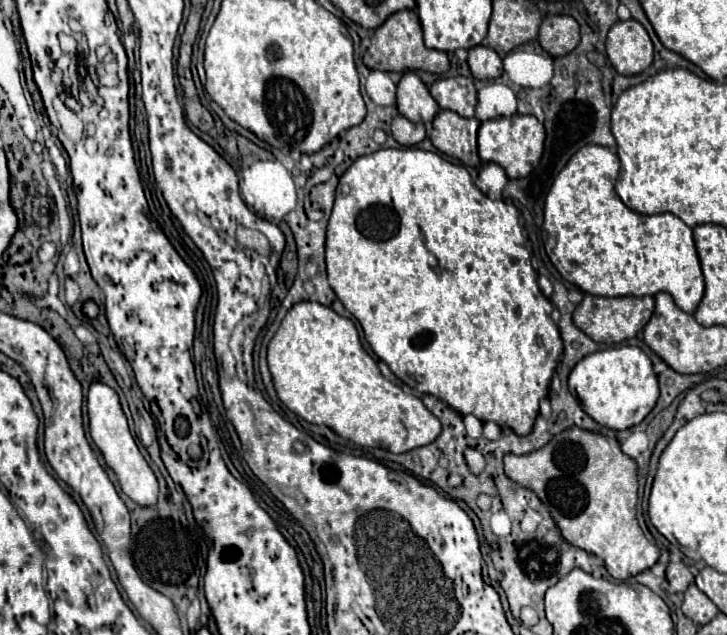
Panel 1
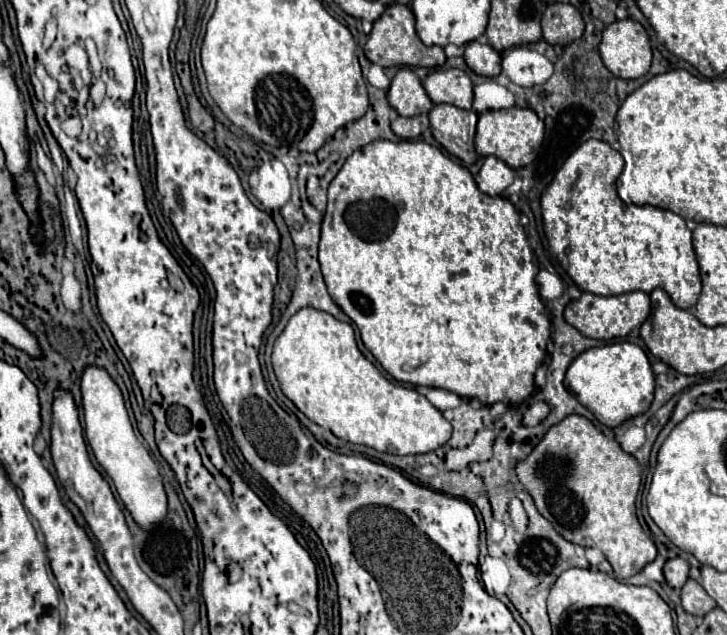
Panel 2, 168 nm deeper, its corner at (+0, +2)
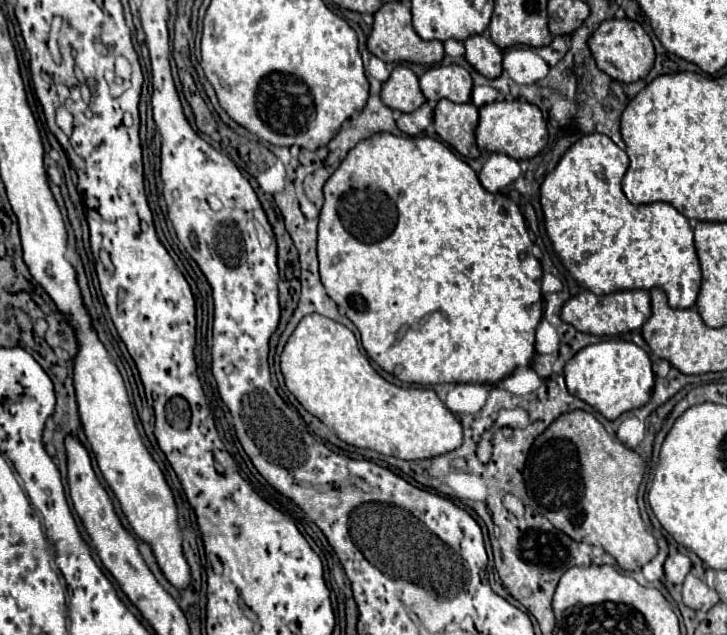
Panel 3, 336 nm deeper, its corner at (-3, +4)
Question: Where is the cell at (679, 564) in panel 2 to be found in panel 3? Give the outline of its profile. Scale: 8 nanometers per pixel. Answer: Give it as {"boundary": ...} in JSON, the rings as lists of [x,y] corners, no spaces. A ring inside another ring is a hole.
{"boundary":[[[675,552],[675,554],[667,556],[667,560],[665,560],[665,578],[671,584],[683,584],[689,570],[691,570],[691,560],[685,554]]]}

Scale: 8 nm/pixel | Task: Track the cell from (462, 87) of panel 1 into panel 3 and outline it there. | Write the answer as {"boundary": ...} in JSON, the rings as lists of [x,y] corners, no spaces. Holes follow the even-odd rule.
{"boundary":[[[457,64],[431,66],[421,76],[421,90],[431,102],[439,102],[441,98],[451,102],[469,102],[473,80],[471,74]]]}

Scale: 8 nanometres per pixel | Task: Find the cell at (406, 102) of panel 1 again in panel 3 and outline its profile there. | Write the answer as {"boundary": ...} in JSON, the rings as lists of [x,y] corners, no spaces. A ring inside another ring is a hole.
{"boundary":[[[397,66],[389,80],[383,84],[381,100],[399,112],[415,112],[425,104],[425,96],[419,88],[419,78],[407,66]]]}

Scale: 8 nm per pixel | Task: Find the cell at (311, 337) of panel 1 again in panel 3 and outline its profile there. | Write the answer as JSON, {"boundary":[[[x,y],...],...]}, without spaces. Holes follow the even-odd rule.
{"boundary":[[[303,316],[281,352],[281,372],[285,386],[299,400],[299,404],[309,414],[317,416],[327,428],[335,430],[335,434],[351,446],[369,448],[403,460],[421,460],[451,452],[463,442],[459,418],[447,410],[447,406],[431,388],[401,388],[381,378],[369,364],[367,356],[359,352],[355,334],[347,326],[327,316]]]}

